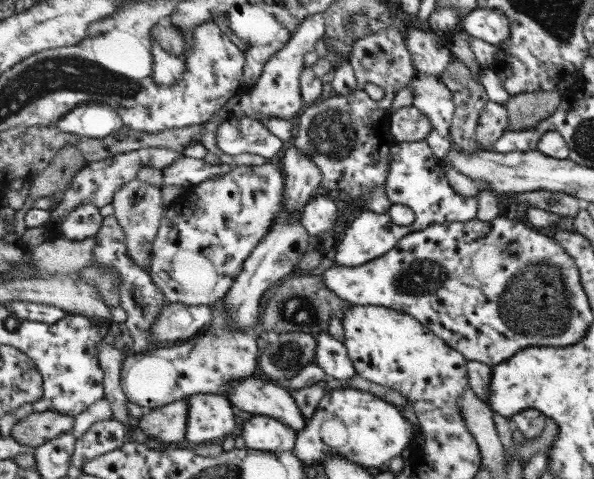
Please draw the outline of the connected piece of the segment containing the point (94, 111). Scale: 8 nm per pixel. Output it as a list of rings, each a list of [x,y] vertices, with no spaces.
[[[82,103],[56,123],[64,133],[96,139],[114,135],[124,126],[120,114],[102,103]]]

